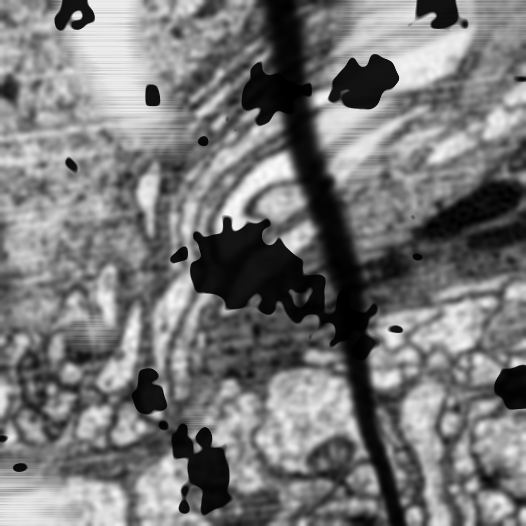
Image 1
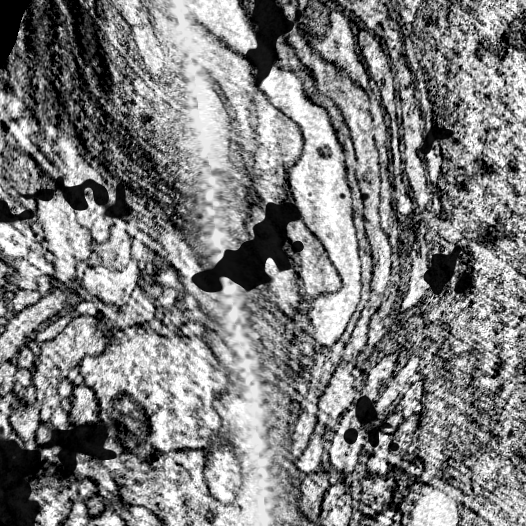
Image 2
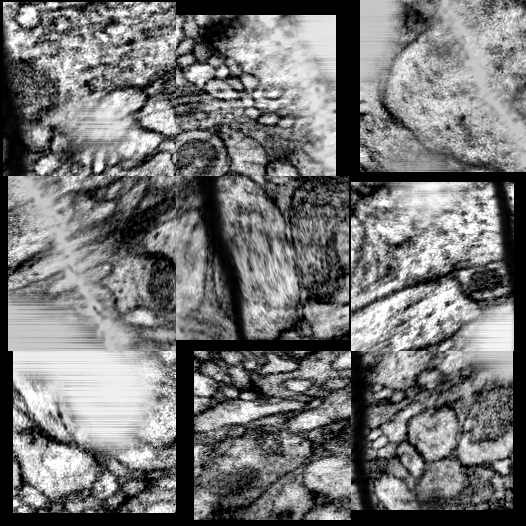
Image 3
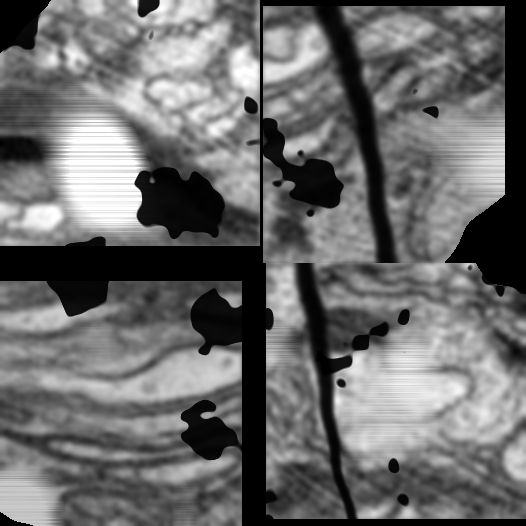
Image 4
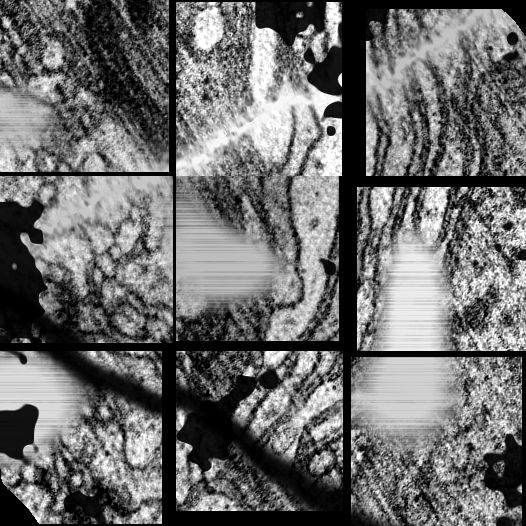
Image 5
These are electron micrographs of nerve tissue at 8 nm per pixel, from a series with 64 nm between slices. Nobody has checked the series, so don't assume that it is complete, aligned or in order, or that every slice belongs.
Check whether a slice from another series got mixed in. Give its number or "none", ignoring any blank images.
3

